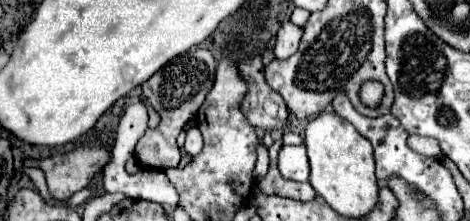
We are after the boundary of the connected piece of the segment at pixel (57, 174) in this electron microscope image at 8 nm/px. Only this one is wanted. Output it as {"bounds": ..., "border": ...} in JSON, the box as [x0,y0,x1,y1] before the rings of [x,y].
{"bounds":[26,136,114,202],"border":[[[110,136],[108,144],[96,144],[96,146],[80,146],[66,154],[56,154],[44,160],[26,160],[26,166],[38,166],[44,176],[50,194],[64,202],[74,192],[86,188],[94,174],[106,166],[110,160],[110,148],[114,138]]]}

